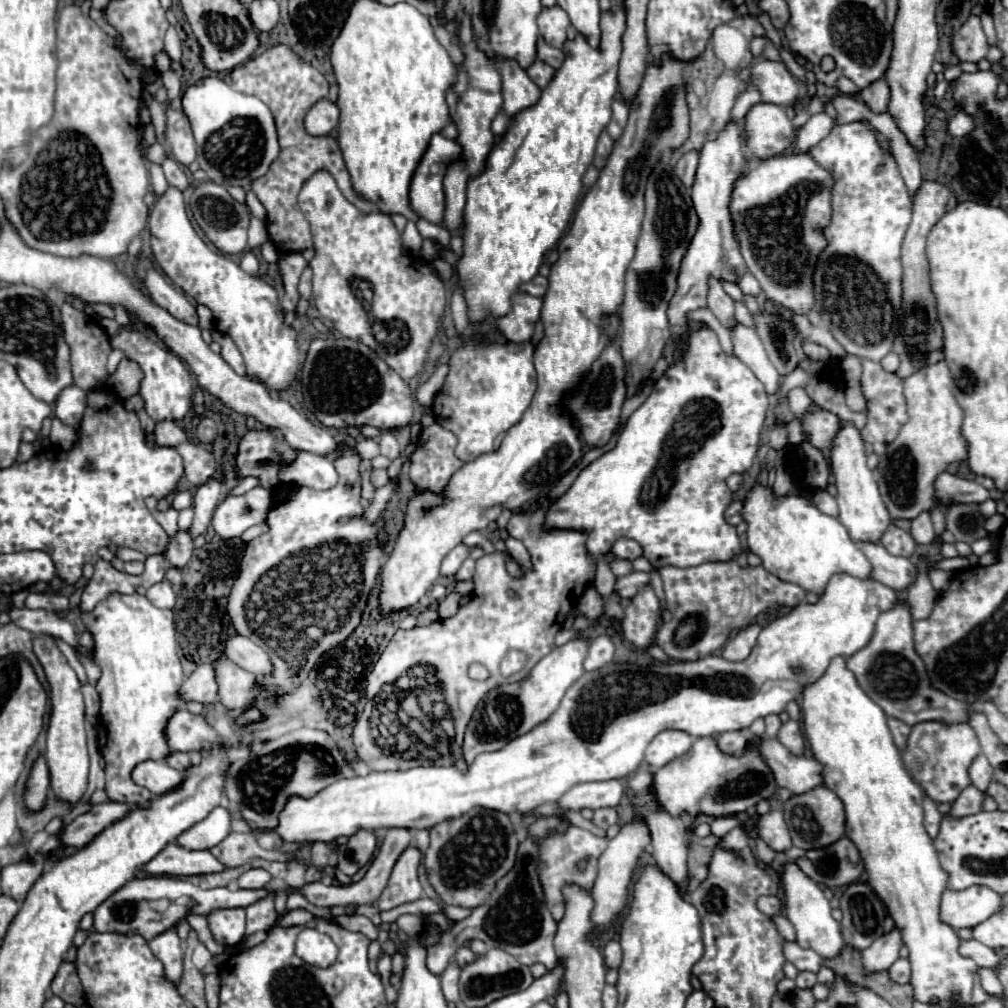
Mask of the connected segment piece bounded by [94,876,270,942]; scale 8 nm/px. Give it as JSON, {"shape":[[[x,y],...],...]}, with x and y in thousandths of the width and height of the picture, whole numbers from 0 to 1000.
{"shape":[[[145,869],[133,871],[119,883],[115,883],[105,895],[93,903],[93,923],[95,925],[115,925],[115,927],[137,927],[147,935],[157,927],[175,921],[185,907],[206,909],[210,903],[218,901],[244,901],[252,895],[264,891],[268,885],[264,881],[244,883],[244,881],[210,881],[202,883],[185,873],[173,869]]]}

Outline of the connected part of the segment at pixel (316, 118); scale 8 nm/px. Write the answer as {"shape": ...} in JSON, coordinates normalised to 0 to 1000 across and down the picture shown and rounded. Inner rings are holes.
{"shape":[[[319,97],[304,113],[304,129],[312,135],[323,135],[335,125],[335,115],[335,105],[325,97]]]}

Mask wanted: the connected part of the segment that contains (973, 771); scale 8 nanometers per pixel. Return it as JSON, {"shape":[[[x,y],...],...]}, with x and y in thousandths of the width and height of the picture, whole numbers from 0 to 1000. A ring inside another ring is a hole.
{"shape":[[[976,748],[968,750],[968,754],[964,756],[962,760],[962,774],[964,774],[964,780],[970,780],[970,784],[978,784],[980,778],[984,776],[986,772],[986,762],[982,760],[980,752]]]}

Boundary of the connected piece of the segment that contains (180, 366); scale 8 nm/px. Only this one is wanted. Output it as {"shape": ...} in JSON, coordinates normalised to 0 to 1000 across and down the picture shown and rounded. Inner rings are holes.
{"shape":[[[131,321],[129,327],[119,325],[113,333],[109,333],[111,345],[123,347],[123,353],[137,359],[143,367],[143,377],[139,383],[139,393],[145,399],[145,409],[151,417],[181,417],[188,407],[188,395],[192,389],[192,377],[188,367],[183,363],[181,355],[175,351],[167,351],[159,341],[155,341],[147,331],[141,329],[137,321]]]}

